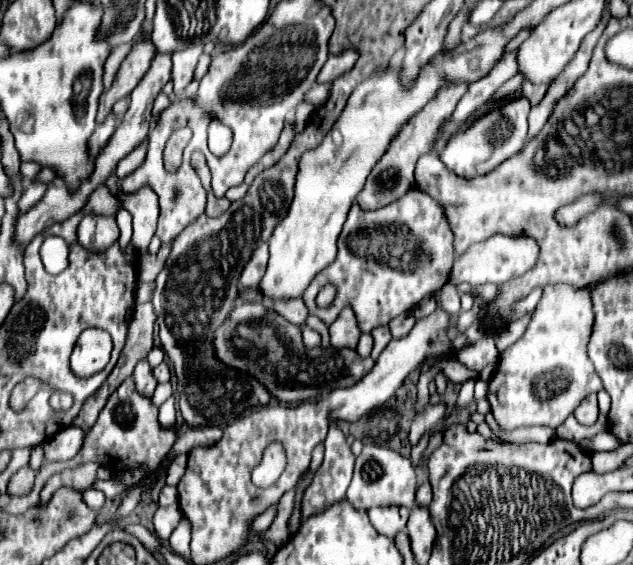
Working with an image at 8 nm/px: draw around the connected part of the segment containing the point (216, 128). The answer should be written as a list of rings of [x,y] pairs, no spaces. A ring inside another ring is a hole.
[[[214,118],[208,126],[210,152],[216,154],[216,156],[222,156],[224,152],[230,150],[230,144],[232,144],[232,130],[226,124],[222,124],[220,120]]]

